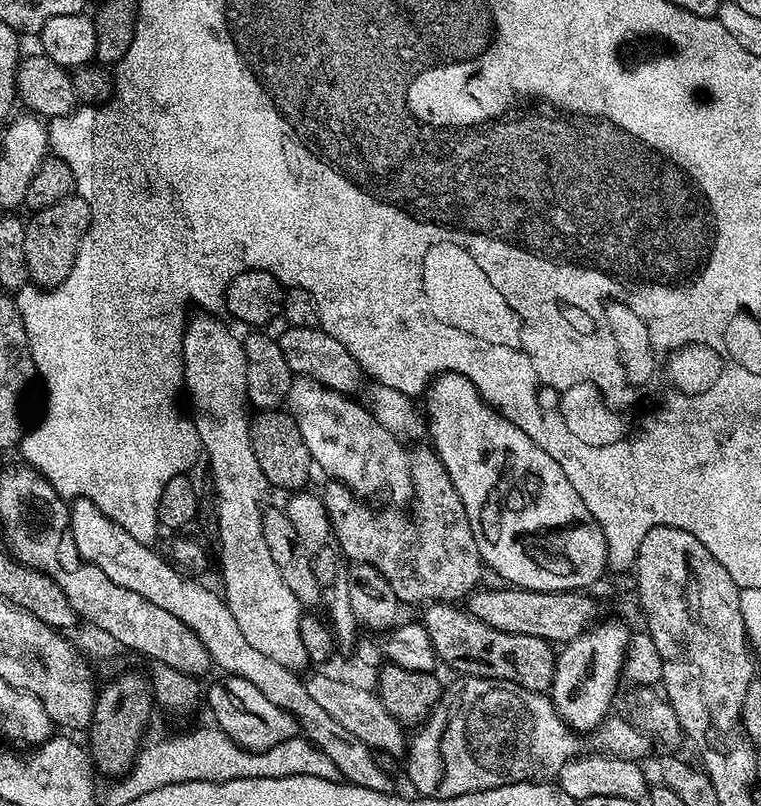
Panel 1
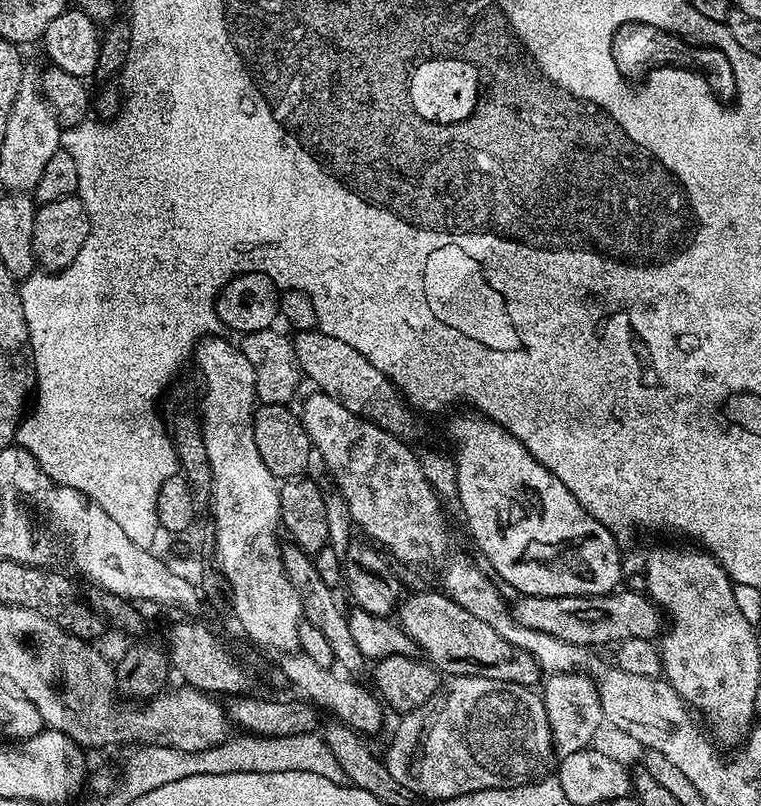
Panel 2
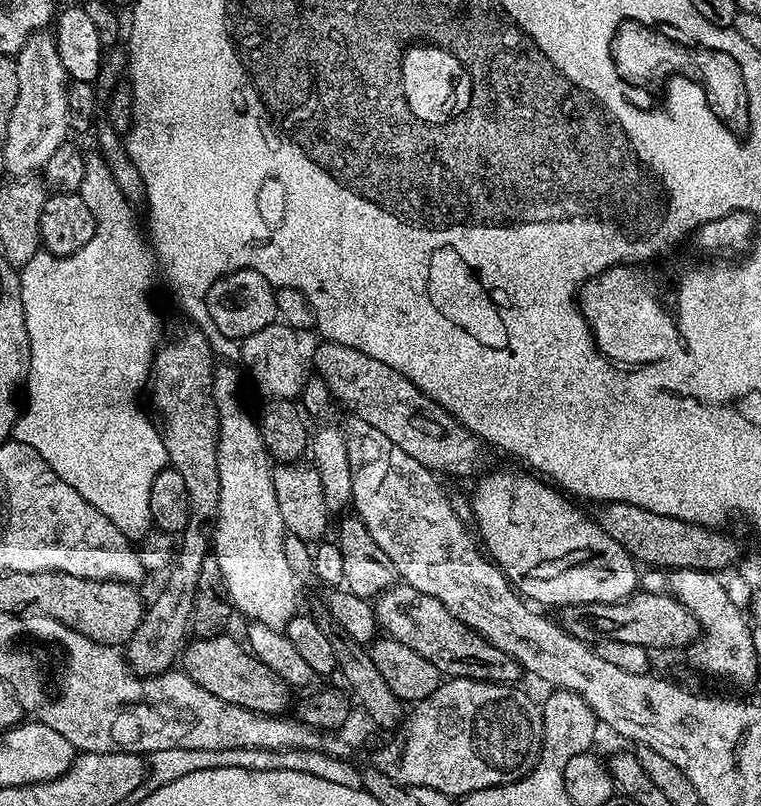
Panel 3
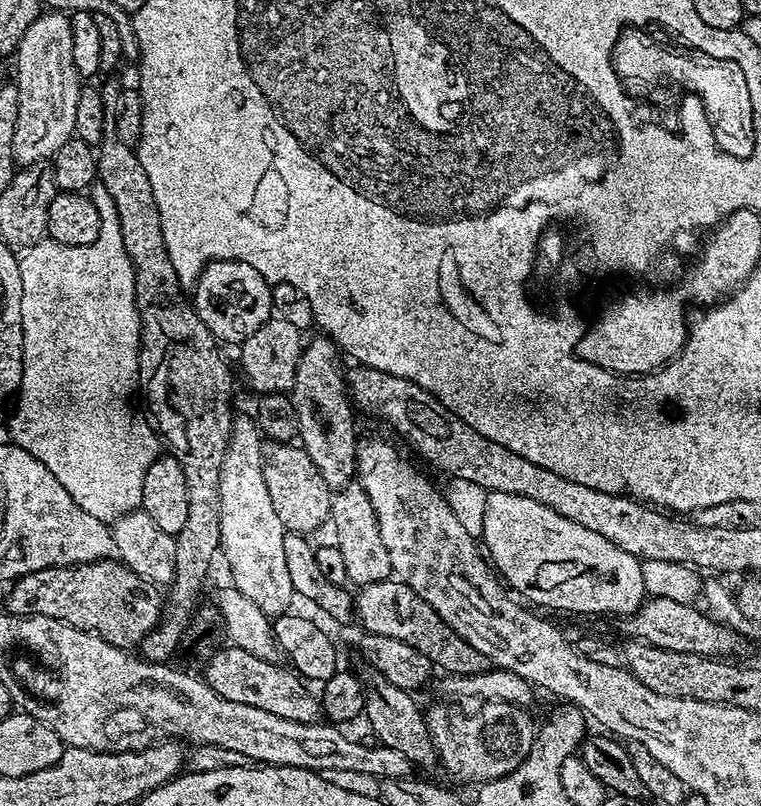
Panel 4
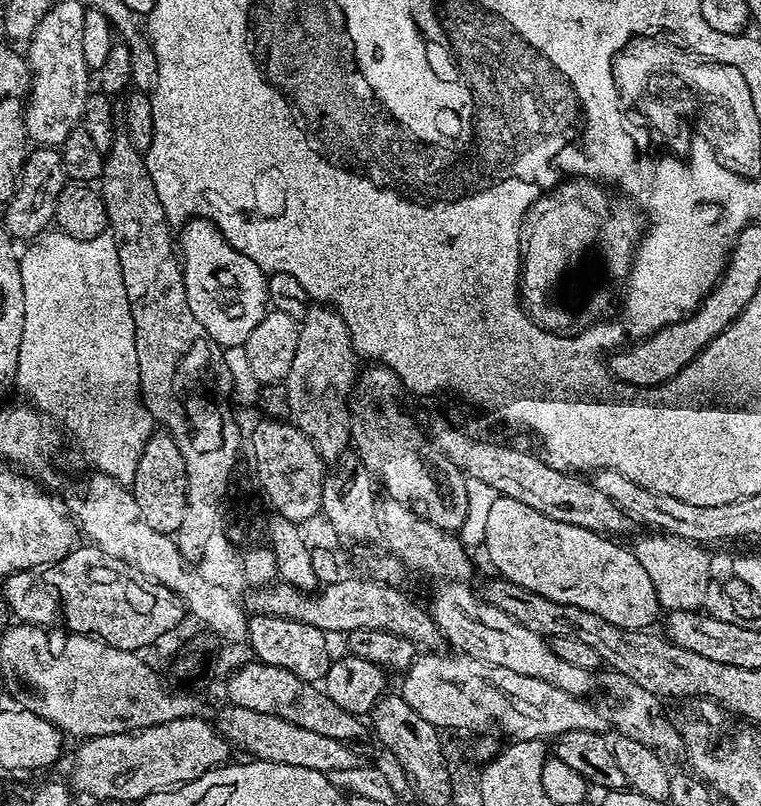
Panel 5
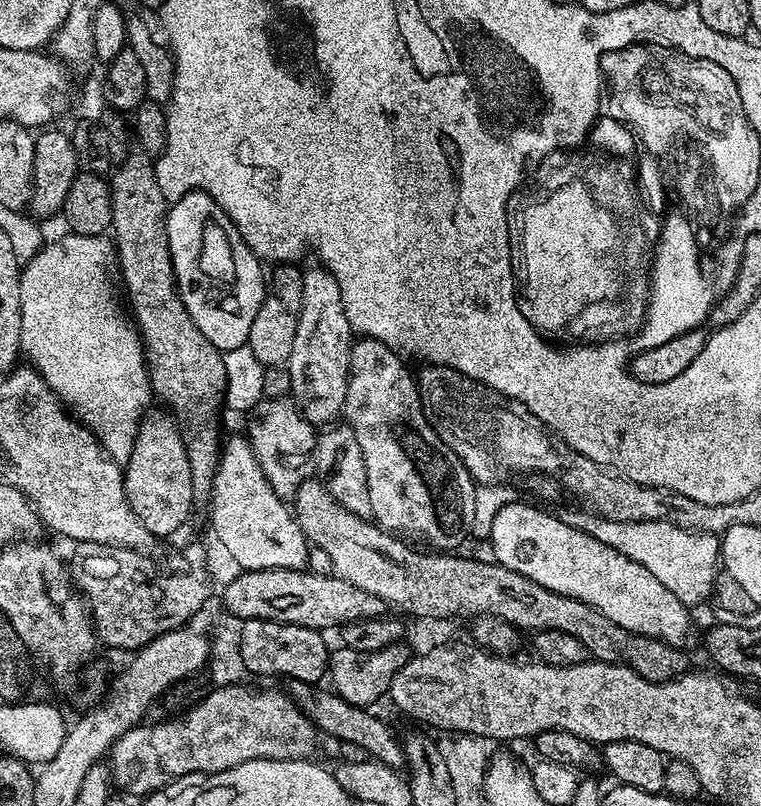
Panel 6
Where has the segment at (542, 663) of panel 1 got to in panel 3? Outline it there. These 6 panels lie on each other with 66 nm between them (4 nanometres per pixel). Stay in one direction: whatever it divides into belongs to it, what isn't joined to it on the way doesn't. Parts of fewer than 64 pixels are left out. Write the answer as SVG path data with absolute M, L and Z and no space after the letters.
M397 582L393 588L388 588L385 592L375 597L374 607L376 610L376 622L382 629L383 635L402 642L403 646L410 647L415 653L420 654L427 661L432 662L440 671L441 677L474 679L511 685L519 683L520 676L523 677L523 668L520 667L520 664L516 660L510 658L505 651L498 650L488 640L478 635L474 629L464 625L438 598L424 594L421 590L416 590L414 586Z

